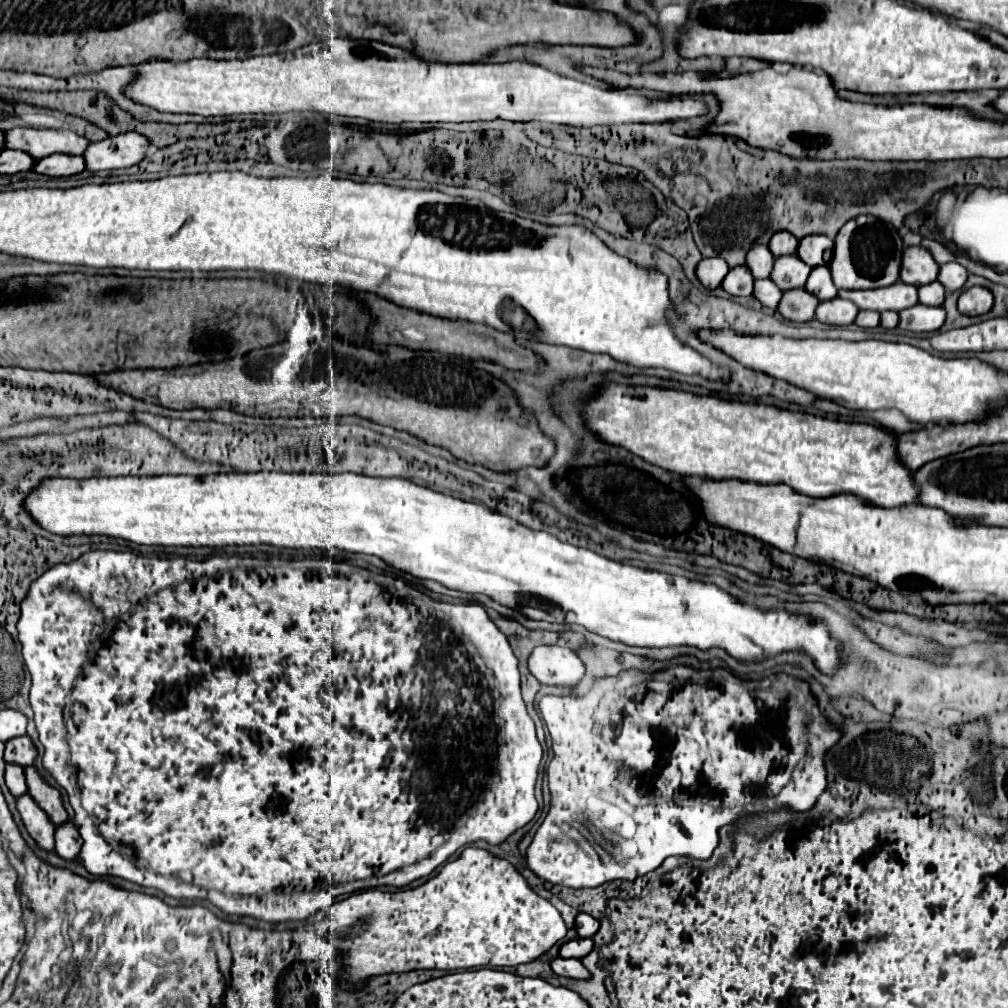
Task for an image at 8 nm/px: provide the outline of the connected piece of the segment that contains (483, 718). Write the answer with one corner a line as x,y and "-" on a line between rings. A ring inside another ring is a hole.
94,550
94,551
90,551
90,552
88,552
88,554
84,554
84,556
80,556
80,558
78,558
78,560
74,560
74,562
70,562
70,564
56,564
56,566
52,566
52,568
50,568
50,570
48,570
48,572
44,572
44,574
42,574
42,576
40,576
40,578
38,578
38,580
36,580
36,582
34,582
34,584
32,584
32,586
30,586
30,592
28,592
28,596
26,596
26,598
24,598
24,602
22,602
22,616
20,616
20,620
18,620
18,632
20,632
20,636
18,636
18,638
20,638
20,644
22,644
22,656
24,656
24,662
26,662
26,666
28,666
28,670
30,670
30,676
32,676
32,688
30,688
30,706
32,706
32,712
34,712
34,724
36,724
36,730
38,730
38,736
40,736
40,742
42,742
42,746
44,746
44,756
42,756
42,764
44,764
44,768
46,768
46,772
48,772
48,774
50,774
50,776
52,776
52,778
54,778
54,780
56,780
56,782
58,782
58,786
62,786
62,788
64,788
64,790
66,790
66,794
68,794
68,798
70,798
70,806
72,806
72,808
74,808
74,812
76,812
76,814
74,814
74,820
72,820
72,822
74,822
74,824
76,824
76,828
78,828
78,832
80,832
80,838
82,838
82,840
84,840
84,844
82,844
82,852
80,852
80,860
82,860
82,864
84,864
84,868
86,868
86,870
88,870
88,872
90,872
90,874
92,874
92,876
96,876
96,878
108,878
108,876
118,876
118,878
122,878
122,880
128,880
128,882
134,882
134,884
138,884
138,886
144,886
144,888
156,888
156,890
160,890
160,892
164,892
164,894
166,894
166,896
172,896
172,898
178,898
178,900
180,900
180,898
184,898
184,900
198,900
198,898
200,898
200,900
210,900
210,902
212,902
212,904
214,904
214,906
218,906
218,908
220,908
220,910
222,910
222,912
226,912
226,914
236,914
236,916
252,916
252,918
256,918
256,920
264,920
264,922
286,922
286,920
304,920
304,918
308,918
308,916
306,916
306,914
308,914
308,912
306,912
306,906
302,906
302,902
306,902
306,898
304,898
304,896
314,896
314,898
316,898
316,896
318,896
318,892
320,892
320,890
332,890
332,892
336,892
336,894
334,894
334,896
340,896
340,894
350,894
350,892
354,892
354,888
350,888
350,884
354,884
354,886
356,886
356,890
366,890
366,888
376,888
376,886
406,886
406,884
410,884
410,882
414,882
414,880
416,880
416,878
422,878
422,876
428,876
428,874
430,874
430,872
434,872
434,870
436,870
436,868
438,868
438,866
440,866
440,864
444,864
444,862
446,862
446,860
448,860
448,858
450,858
450,856
452,856
452,854
454,854
454,852
456,852
456,850
458,850
458,848
462,848
462,846
466,846
466,844
472,844
472,842
478,842
478,840
484,840
484,842
488,842
488,844
500,844
500,842
504,842
504,840
506,840
506,838
508,838
508,836
510,836
510,834
512,834
512,832
516,832
516,830
518,830
518,828
522,828
522,826
526,826
526,824
528,824
528,822
530,822
530,820
532,820
532,818
534,818
534,814
536,814
536,812
538,812
538,802
536,802
536,798
534,798
534,784
536,784
536,776
538,776
538,764
540,764
540,760
542,760
542,746
540,746
540,742
538,742
538,738
536,738
536,730
534,730
534,722
532,722
532,718
530,718
530,716
528,716
528,712
526,712
526,706
524,706
524,700
522,700
522,696
520,696
520,672
518,672
518,660
516,660
516,656
514,656
514,652
512,652
512,648
510,648
510,644
508,644
508,640
506,640
506,636
504,636
504,634
502,634
502,632
500,632
500,630
498,630
498,628
496,628
496,624
494,624
494,622
492,622
492,620
490,620
490,618
488,618
488,616
486,616
486,612
484,612
484,608
482,608
482,606
480,606
480,604
446,604
446,602
438,602
438,600
432,600
432,598
430,598
430,596
426,596
426,594
422,594
422,596
416,596
416,594
414,594
414,596
406,596
406,594
404,594
404,596
400,596
400,594
398,594
398,592
396,592
396,590
394,590
394,592
390,592
390,590
388,590
388,588
384,588
384,586
380,586
380,584
378,584
378,582
376,582
376,580
374,580
374,578
370,578
370,576
368,576
368,574
366,574
366,570
362,570
362,568
356,568
356,566
350,566
350,564
346,564
346,562
340,562
340,560
332,560
332,558
322,558
322,560
318,560
318,562
317,562
317,559
313,559
313,558
305,558
305,559
302,559
302,560
295,560
295,559
294,559
294,560
292,560
292,561
291,561
291,562
290,562
290,563
289,563
289,564
285,564
285,563
283,563
283,564
282,564
282,559
276,559
276,560
275,560
275,561
276,561
276,563
274,563
274,557
273,557
273,558
271,558
271,559
269,559
269,561
268,561
268,564
264,564
264,562
261,562
261,561
260,561
260,560
258,560
258,559
256,559
256,558
253,558
253,557
251,557
251,556
248,556
248,555
246,555
246,556
239,556
239,555
232,555
232,556
228,556
228,555
225,555
225,554
216,554
216,555
212,555
212,556
211,556
211,557
209,557
209,558
207,558
207,559
203,559
203,560
197,560
197,559
194,559
194,558
193,558
193,559
192,559
192,558
191,558
191,557
184,557
184,556
175,556
175,557
172,557
172,558
168,558
168,557
159,557
159,556
148,556
148,557
147,557
147,556
146,556
146,555
142,555
142,554
139,554
139,553
136,553
136,552
133,552
133,551
129,551
129,550
127,550
127,551
124,551
124,552
123,552
123,551
113,551
113,550
-
104,614
112,614
112,616
110,616
110,620
108,620
108,628
106,628
106,620
104,620
-
484,672
492,672
492,676
494,676
494,682
496,682
496,684
494,684
494,688
496,688
496,692
498,692
498,694
500,694
500,700
498,700
498,698
492,698
492,690
494,690
494,688
490,688
490,684
486,684
486,674
484,674
-
486,690
488,690
488,692
490,692
490,698
492,698
492,702
488,702
488,700
484,700
484,698
482,698
482,696
484,696
484,692
486,692
-
64,708
66,708
66,712
70,712
70,718
68,718
68,720
66,720
66,722
64,722

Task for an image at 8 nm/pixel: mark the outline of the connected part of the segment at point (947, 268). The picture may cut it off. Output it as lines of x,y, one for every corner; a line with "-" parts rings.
948,262
948,264
942,264
940,266
940,272
938,272
938,282
946,288
946,292
954,292
954,290
960,290
964,286
968,278
968,272
964,266
960,266
958,262

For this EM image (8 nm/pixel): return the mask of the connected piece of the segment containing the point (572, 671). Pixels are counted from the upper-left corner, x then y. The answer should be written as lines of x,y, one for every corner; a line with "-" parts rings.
538,646
528,656
528,670
540,684
572,686
584,676
582,660
562,646

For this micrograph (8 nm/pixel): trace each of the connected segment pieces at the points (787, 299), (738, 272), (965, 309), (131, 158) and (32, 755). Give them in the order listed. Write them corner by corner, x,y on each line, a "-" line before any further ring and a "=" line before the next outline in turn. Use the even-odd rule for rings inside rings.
794,288
794,292
784,292
778,304
778,312
792,322
808,322
814,318
818,298
804,288
=
746,266
732,268
726,278
722,280
722,288
732,296
750,296
754,288
754,278
=
974,286
970,290
964,290
958,298
958,312
966,314
966,316
980,316
984,312
988,312
994,304
994,298
990,294
990,290
982,288
982,286
=
126,132
118,136
110,136
102,142
92,142
86,152
82,154
86,162
86,170
114,170
114,168
128,168
138,164
148,150
148,140
142,134
=
18,736
14,740
6,742
4,750
4,760
8,764
18,764
22,768
28,768
36,760
36,748
28,736

